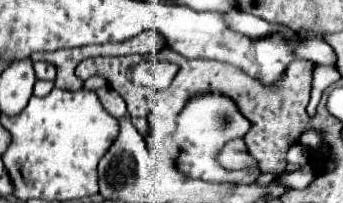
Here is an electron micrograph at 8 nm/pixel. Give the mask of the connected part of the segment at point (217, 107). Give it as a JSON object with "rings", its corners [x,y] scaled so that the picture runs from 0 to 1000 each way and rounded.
{"rings":[[[598,463],[580,483],[563,483],[545,502],[545,522],[528,542],[516,581],[516,650],[504,670],[510,700],[522,700],[522,759],[516,759],[516,828],[545,857],[551,877],[580,877],[598,897],[685,897],[685,906],[738,906],[755,867],[755,837],[703,837],[703,847],[668,847],[633,818],[627,759],[650,729],[656,700],[679,680],[708,680],[726,640],[720,581],[697,562],[691,522],[650,483],[644,463]]]}

